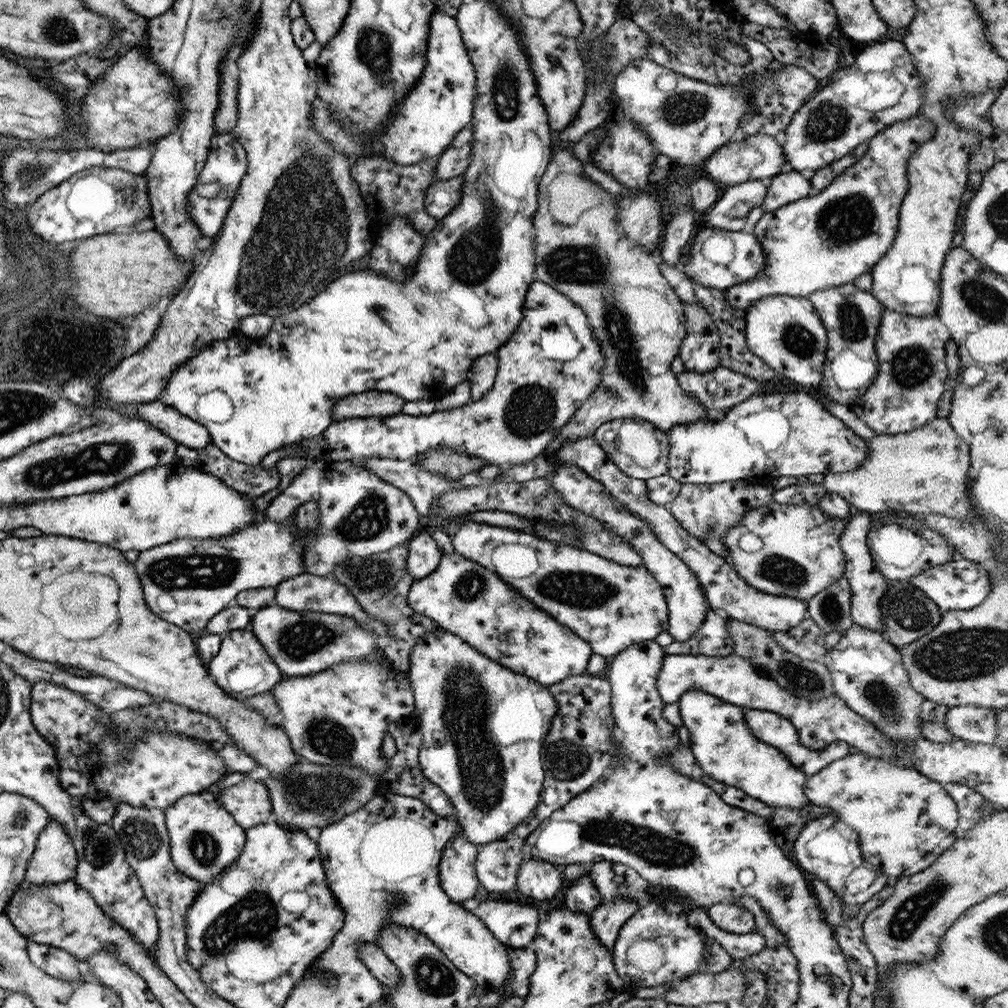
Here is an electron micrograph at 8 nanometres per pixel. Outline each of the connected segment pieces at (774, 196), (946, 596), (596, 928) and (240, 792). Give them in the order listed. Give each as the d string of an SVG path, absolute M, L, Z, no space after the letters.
M786 169L767 181L766 196L760 207L764 212L775 210L780 206L795 202L809 196L809 180L806 173Z
M955 558L945 564L925 569L921 574L908 578L908 583L918 588L941 611L967 610L977 607L990 591L990 580L986 565Z
M620 896L609 903L602 902L590 915L590 929L607 950L610 950L617 940L621 926L639 908L636 902Z
M246 776L218 793L223 808L245 830L273 820L270 798L261 780L255 781Z

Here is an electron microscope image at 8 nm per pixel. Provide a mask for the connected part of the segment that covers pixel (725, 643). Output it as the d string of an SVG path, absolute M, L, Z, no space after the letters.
M708 609L704 621L690 638L683 642L672 641L663 648L665 655L690 653L691 656L725 657L734 653L733 639L726 629L726 617L717 616L716 611Z

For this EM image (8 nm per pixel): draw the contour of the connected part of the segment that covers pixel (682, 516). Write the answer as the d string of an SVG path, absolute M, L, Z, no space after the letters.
M748 479L715 484L687 483L680 486L678 495L666 508L689 536L703 543L706 534L712 534L719 539L733 528L747 511L771 504L773 492L770 484L755 486L751 485Z

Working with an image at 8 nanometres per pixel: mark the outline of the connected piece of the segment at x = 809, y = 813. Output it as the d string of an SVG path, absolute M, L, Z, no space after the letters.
M811 803L802 809L773 807L770 819L767 820L771 839L773 839L777 849L790 853L797 834L802 831L802 825L812 818L818 818L818 816L832 817L831 812L831 808L820 807Z

